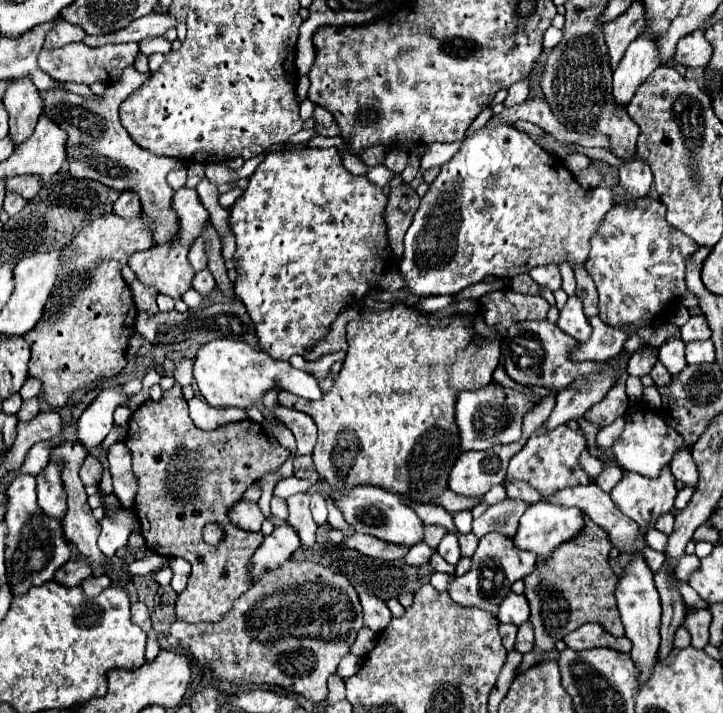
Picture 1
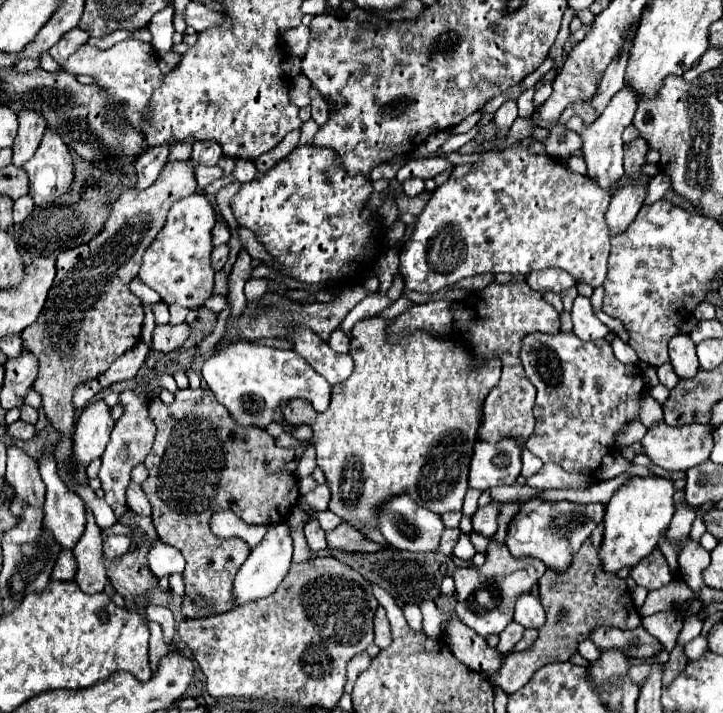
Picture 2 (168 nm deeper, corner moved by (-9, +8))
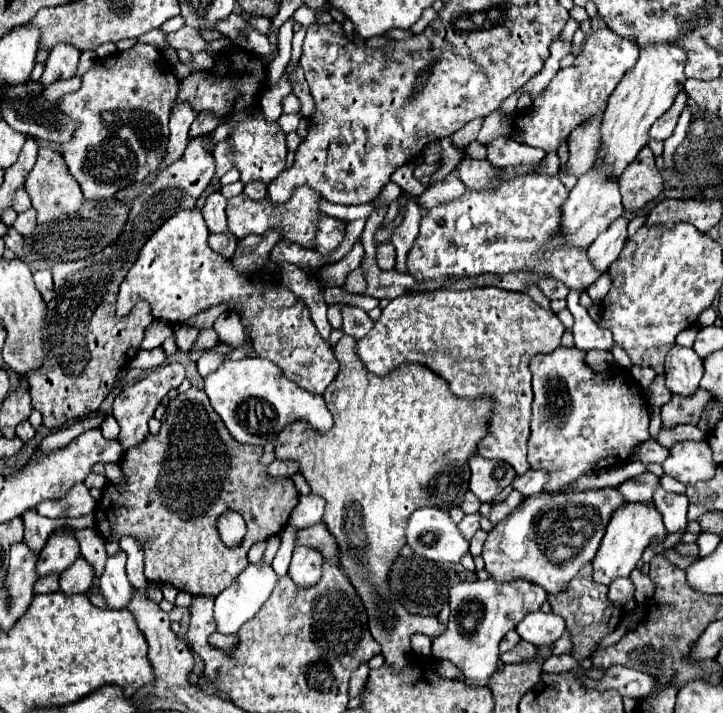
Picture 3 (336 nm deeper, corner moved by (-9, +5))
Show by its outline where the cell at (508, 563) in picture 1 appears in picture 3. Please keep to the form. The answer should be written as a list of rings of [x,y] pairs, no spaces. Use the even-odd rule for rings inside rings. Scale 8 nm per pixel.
[[[493,577],[481,581],[461,581],[453,585],[449,591],[449,603],[451,603],[451,617],[449,617],[449,629],[433,637],[433,657],[435,659],[449,659],[453,661],[465,675],[465,683],[479,687],[487,685],[487,679],[497,669],[499,651],[497,645],[505,637],[507,631],[515,629],[515,625],[531,611],[539,611],[539,607],[545,603],[545,589],[539,585],[533,585],[531,581],[503,581],[497,585]]]

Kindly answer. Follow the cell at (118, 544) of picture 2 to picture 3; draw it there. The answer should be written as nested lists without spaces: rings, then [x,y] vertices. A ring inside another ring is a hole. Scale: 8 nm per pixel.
[[[117,551],[115,555],[109,555],[103,575],[99,579],[101,593],[107,599],[107,605],[111,609],[125,609],[125,605],[129,603],[131,593],[133,593],[133,587],[125,575],[125,563],[127,563],[125,551]]]

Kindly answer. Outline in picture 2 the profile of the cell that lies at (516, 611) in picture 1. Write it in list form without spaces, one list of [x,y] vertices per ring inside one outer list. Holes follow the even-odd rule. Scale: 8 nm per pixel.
[[[523,594],[515,606],[515,622],[523,628],[539,630],[545,624],[545,610],[541,602],[531,594]]]

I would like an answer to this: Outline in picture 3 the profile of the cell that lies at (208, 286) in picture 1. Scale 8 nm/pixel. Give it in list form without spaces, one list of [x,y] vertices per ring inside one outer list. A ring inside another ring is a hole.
[[[225,233],[225,235],[211,235],[209,237],[209,245],[215,253],[219,253],[225,259],[231,259],[235,253],[235,245],[237,245],[237,237],[233,233]]]

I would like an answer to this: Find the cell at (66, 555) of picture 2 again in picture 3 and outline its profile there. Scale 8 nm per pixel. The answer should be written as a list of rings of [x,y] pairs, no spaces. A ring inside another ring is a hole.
[[[49,573],[49,577],[39,577],[35,583],[35,593],[59,591],[59,573]]]

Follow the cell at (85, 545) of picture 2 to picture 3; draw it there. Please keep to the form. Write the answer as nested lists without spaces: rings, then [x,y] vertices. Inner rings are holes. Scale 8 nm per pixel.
[[[79,555],[77,561],[65,569],[65,573],[61,573],[61,591],[65,595],[75,595],[75,593],[87,593],[93,585],[95,579],[95,567],[83,557]]]

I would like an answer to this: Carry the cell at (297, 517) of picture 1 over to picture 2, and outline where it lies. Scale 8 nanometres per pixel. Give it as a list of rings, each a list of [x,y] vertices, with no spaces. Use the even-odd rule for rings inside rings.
[[[315,520],[305,524],[305,538],[307,538],[307,546],[309,546],[311,554],[317,554],[319,550],[327,548],[325,546],[325,532],[321,530],[321,526]]]

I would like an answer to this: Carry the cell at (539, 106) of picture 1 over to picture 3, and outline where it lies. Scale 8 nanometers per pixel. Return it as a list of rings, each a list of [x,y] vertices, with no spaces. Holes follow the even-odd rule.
[[[681,91],[679,97],[675,99],[673,107],[671,107],[657,123],[651,125],[651,129],[649,129],[649,139],[665,141],[667,137],[671,137],[671,135],[673,135],[673,129],[675,129],[675,123],[677,123],[677,119],[679,119],[679,115],[681,115],[685,103],[687,103],[687,95]]]

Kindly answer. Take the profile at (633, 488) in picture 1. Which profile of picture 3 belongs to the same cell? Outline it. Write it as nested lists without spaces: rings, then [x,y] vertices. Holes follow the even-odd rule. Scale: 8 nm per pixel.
[[[651,501],[649,505],[633,505],[625,503],[617,513],[613,513],[605,537],[601,541],[601,547],[593,559],[593,579],[603,585],[611,585],[613,579],[617,577],[629,577],[629,573],[637,567],[641,561],[641,555],[645,547],[649,547],[655,541],[663,543],[667,537],[667,529],[661,521],[661,513],[655,509],[655,503]]]

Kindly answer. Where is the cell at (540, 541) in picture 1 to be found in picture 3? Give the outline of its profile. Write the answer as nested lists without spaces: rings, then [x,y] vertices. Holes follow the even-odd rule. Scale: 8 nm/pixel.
[[[615,489],[567,495],[531,495],[489,533],[483,545],[485,569],[497,581],[521,577],[543,585],[547,593],[563,591],[569,579],[575,577],[585,563],[593,561],[611,513],[623,503],[625,499]]]

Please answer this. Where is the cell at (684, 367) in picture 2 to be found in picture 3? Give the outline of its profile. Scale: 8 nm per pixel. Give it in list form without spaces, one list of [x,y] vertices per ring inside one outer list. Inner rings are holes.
[[[675,345],[665,359],[665,377],[671,393],[693,395],[703,375],[703,359],[693,349]]]

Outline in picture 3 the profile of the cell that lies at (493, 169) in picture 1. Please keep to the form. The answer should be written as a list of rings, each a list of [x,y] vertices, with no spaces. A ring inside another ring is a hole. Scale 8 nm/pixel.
[[[519,175],[511,181],[499,181],[493,189],[467,189],[461,197],[425,211],[417,241],[407,253],[407,273],[417,281],[427,281],[437,277],[475,277],[483,273],[503,275],[529,269],[531,273],[547,273],[563,281],[569,289],[585,291],[601,277],[601,273],[593,269],[593,263],[589,263],[587,249],[565,249],[565,245],[553,245],[561,225],[561,205],[567,195],[569,189],[555,175]]]

